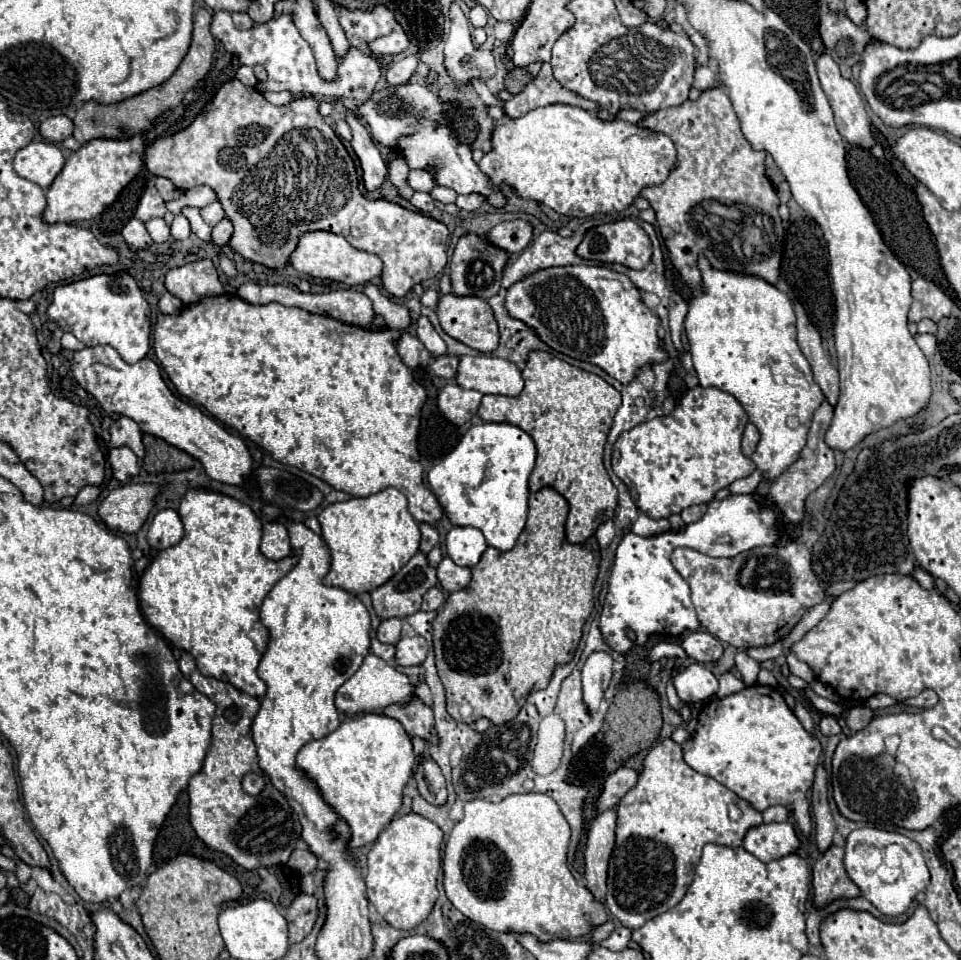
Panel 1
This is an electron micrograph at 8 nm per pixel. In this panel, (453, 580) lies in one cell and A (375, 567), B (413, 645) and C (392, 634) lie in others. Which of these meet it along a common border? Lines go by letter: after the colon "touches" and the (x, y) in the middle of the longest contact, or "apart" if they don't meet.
A: apart
B: apart
C: apart

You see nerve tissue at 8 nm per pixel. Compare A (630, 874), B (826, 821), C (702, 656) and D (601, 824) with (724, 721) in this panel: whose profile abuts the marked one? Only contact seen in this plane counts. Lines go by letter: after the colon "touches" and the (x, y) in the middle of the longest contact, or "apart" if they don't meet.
A: touches (718, 781)
B: touches (811, 815)
C: apart
D: apart

